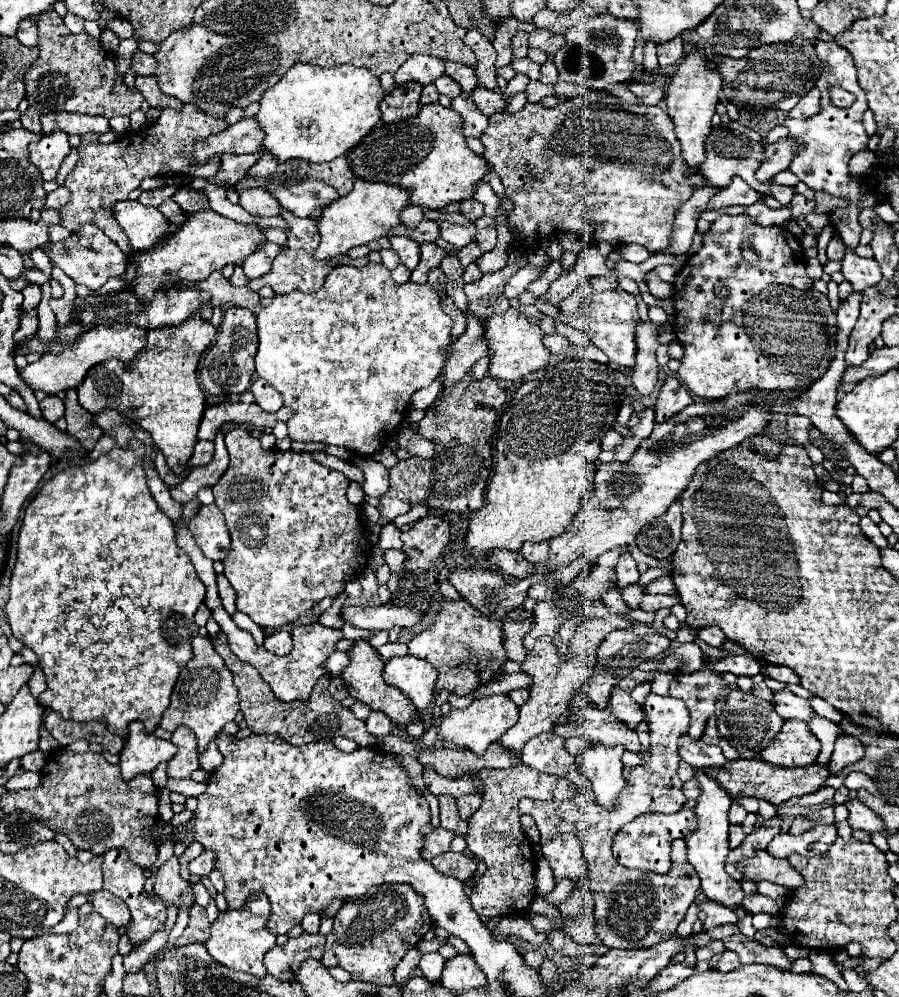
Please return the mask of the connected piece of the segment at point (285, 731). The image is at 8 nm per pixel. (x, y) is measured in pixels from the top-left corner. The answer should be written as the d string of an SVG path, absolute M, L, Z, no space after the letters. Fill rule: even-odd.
M220 632L218 636L212 638L214 650L222 656L224 664L230 668L232 676L234 676L234 684L238 688L238 698L240 698L240 706L244 710L244 722L246 726L254 732L254 734L278 734L282 736L286 742L290 742L292 746L304 746L310 742L318 742L318 740L332 740L336 736L346 736L350 740L354 740L358 746L376 746L378 740L376 736L372 736L366 730L366 724L362 720L358 720L356 716L352 716L350 710L346 710L340 702L336 702L330 692L328 692L328 680L330 674L324 674L316 686L310 692L310 698L306 702L300 704L300 700L296 702L280 702L274 694L268 682L264 682L264 678L258 676L258 670L254 666L250 666L248 662L238 660L230 648L228 648L228 638L224 636L224 632Z

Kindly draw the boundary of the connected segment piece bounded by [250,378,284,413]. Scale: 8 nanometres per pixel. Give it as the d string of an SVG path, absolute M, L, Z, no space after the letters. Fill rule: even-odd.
M256 378L252 382L250 390L256 396L256 404L266 412L274 413L284 406L282 404L282 396L272 386L268 386L264 380L260 380L260 378Z

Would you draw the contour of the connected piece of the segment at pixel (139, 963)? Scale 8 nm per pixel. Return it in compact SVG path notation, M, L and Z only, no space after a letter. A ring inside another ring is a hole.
M170 906L167 907L167 919L162 930L156 932L150 940L147 940L139 947L132 948L130 954L124 956L124 970L126 972L138 972L142 970L150 958L157 955L166 945L168 941L168 935L173 928L179 910Z

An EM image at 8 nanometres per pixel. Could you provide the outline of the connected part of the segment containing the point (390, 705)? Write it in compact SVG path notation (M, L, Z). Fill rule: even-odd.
M360 638L360 640L354 640L354 646L348 650L348 666L344 668L344 672L340 674L340 678L344 680L344 686L348 688L350 696L358 698L360 702L368 704L372 710L380 710L384 714L388 714L396 724L404 726L406 722L410 722L412 718L418 718L416 714L416 708L412 704L412 700L398 688L390 686L384 682L382 678L382 668L384 668L384 662L382 658L378 656L378 652L374 652L374 648L370 646L368 638Z

